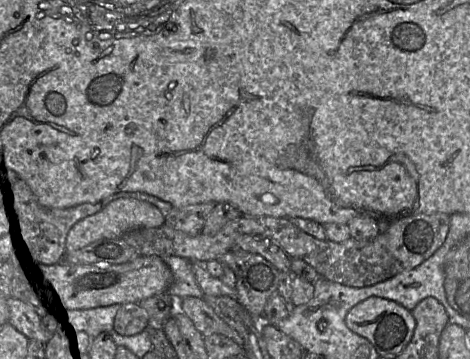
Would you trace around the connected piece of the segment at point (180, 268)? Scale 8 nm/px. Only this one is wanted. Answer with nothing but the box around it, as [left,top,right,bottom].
[161,256,204,300]

